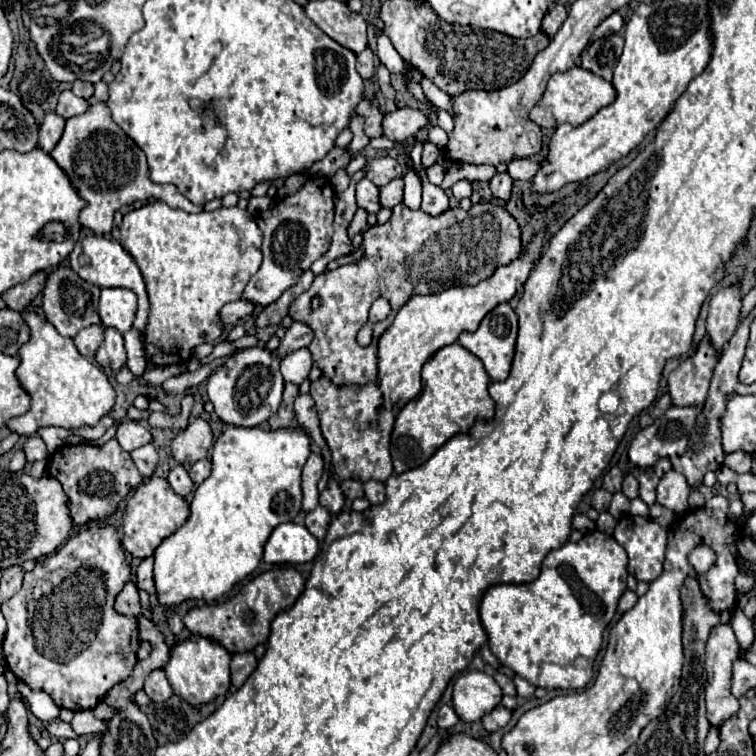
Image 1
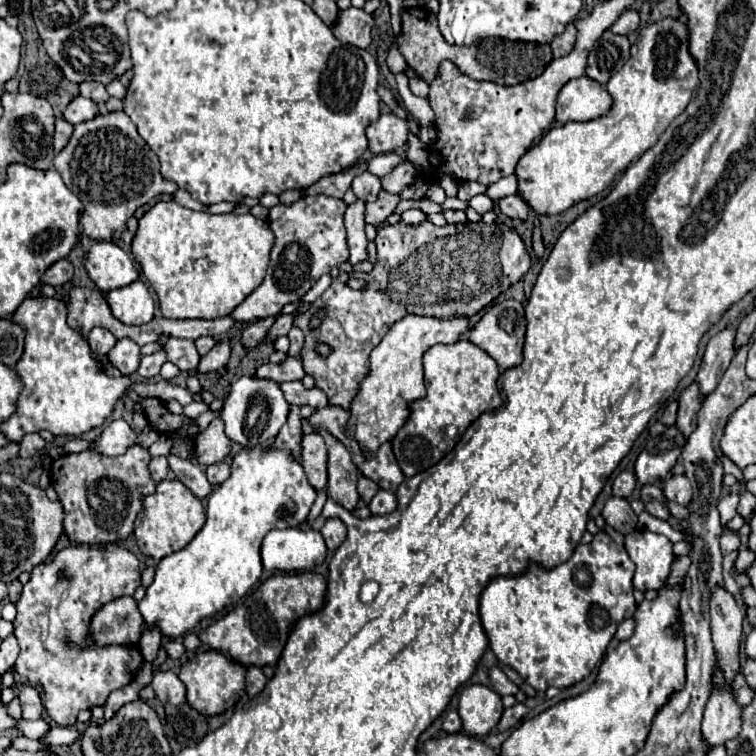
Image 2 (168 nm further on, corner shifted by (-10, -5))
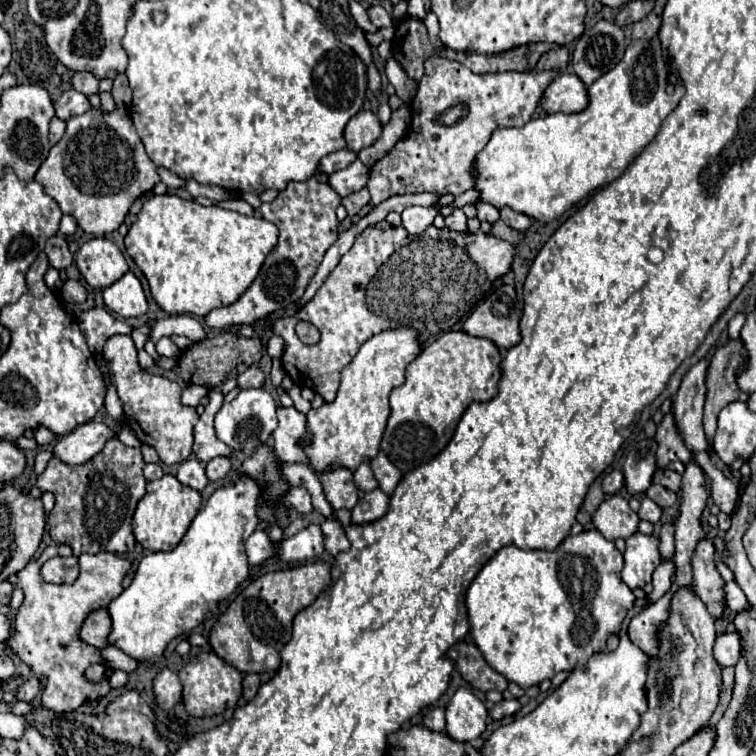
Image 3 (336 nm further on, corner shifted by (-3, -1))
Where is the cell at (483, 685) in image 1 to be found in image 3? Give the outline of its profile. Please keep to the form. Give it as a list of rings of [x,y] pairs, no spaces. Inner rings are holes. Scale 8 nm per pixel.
[[[467,687],[455,691],[447,705],[447,733],[457,741],[477,739],[487,727],[485,703]]]

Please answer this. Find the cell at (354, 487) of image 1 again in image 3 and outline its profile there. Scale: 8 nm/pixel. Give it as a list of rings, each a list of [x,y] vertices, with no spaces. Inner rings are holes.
[[[361,463],[361,465],[353,471],[353,477],[355,477],[355,485],[357,485],[361,491],[365,491],[365,493],[377,487],[377,481],[375,481],[375,477],[373,477],[373,473],[371,473],[369,463]]]

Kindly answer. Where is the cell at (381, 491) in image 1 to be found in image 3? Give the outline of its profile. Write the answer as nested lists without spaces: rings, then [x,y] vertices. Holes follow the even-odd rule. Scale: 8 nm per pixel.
[[[379,487],[365,493],[359,503],[353,507],[351,511],[351,521],[353,523],[371,523],[379,517],[383,517],[383,513],[389,507],[389,495],[383,493]]]

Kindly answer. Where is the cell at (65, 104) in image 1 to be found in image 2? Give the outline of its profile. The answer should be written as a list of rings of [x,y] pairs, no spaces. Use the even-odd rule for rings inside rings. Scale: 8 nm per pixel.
[[[78,95],[66,109],[64,109],[64,119],[70,121],[72,125],[78,125],[82,121],[90,121],[98,115],[98,109],[96,109],[96,103]]]

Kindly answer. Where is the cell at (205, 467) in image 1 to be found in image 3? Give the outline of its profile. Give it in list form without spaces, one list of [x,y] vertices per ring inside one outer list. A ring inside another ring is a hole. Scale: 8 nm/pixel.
[[[215,457],[215,459],[211,459],[211,461],[205,465],[207,477],[209,477],[211,481],[217,481],[217,479],[227,477],[229,469],[231,469],[231,463],[229,463],[227,457]]]

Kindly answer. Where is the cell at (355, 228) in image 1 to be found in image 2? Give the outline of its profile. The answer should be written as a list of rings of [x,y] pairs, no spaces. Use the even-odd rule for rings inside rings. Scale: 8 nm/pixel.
[[[380,191],[376,201],[366,203],[365,222],[374,227],[380,227],[394,213],[394,207],[398,205],[398,201],[400,201],[400,195]]]

